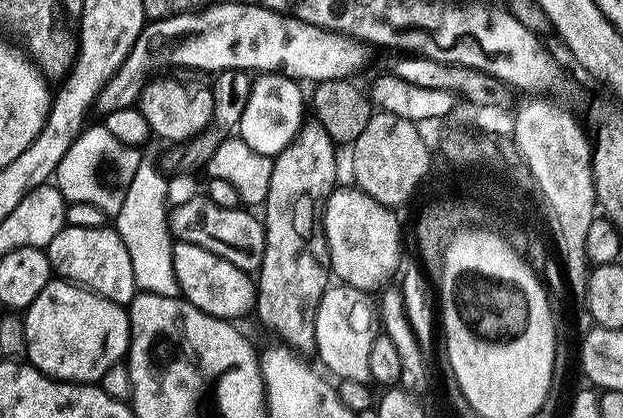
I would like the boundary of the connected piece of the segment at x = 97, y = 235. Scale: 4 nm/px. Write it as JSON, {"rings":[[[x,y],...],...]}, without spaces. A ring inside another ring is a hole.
{"rings":[[[65,225],[45,247],[45,252],[50,258],[51,271],[59,279],[84,286],[93,294],[119,304],[129,304],[134,299],[136,287],[132,260],[128,260],[128,248],[124,248],[124,240],[120,240],[117,229],[109,225],[92,228]]]}

